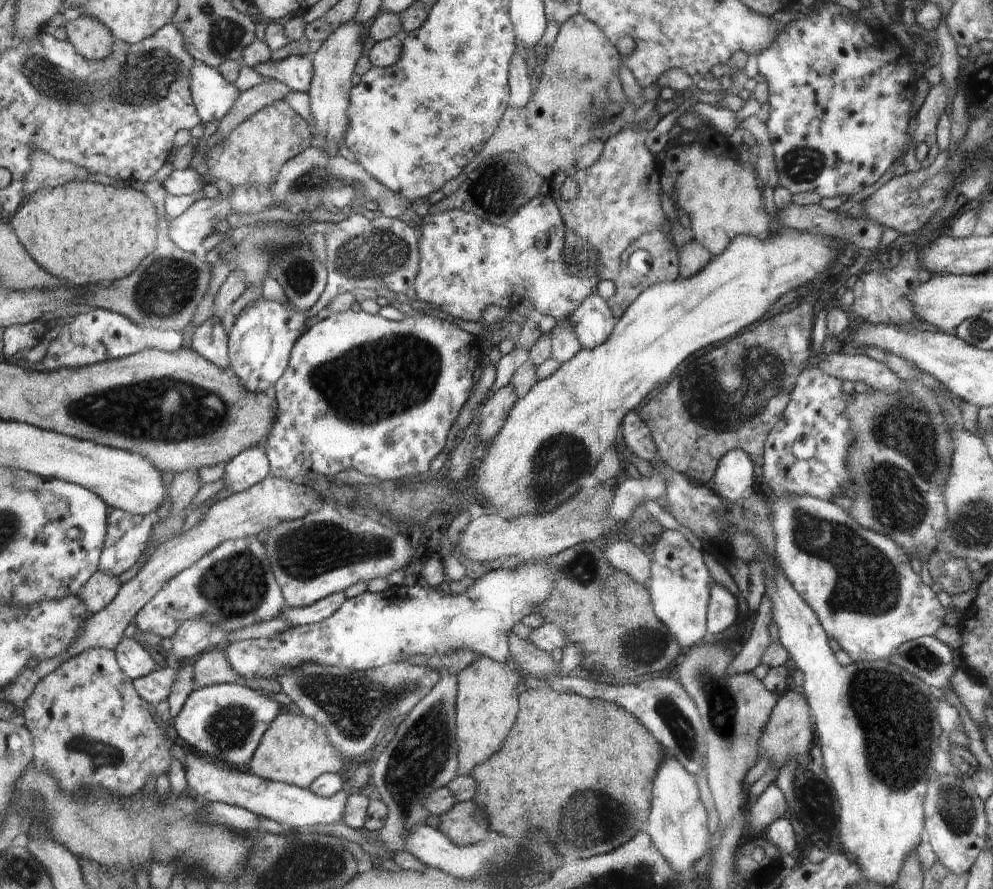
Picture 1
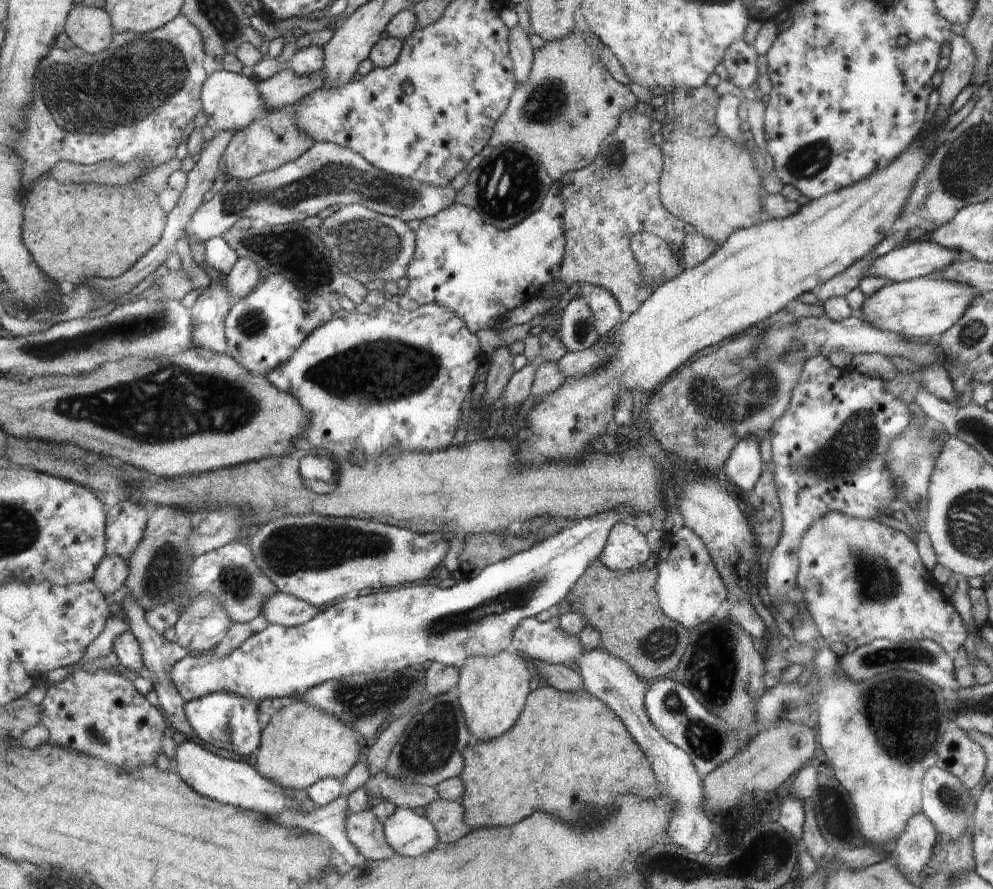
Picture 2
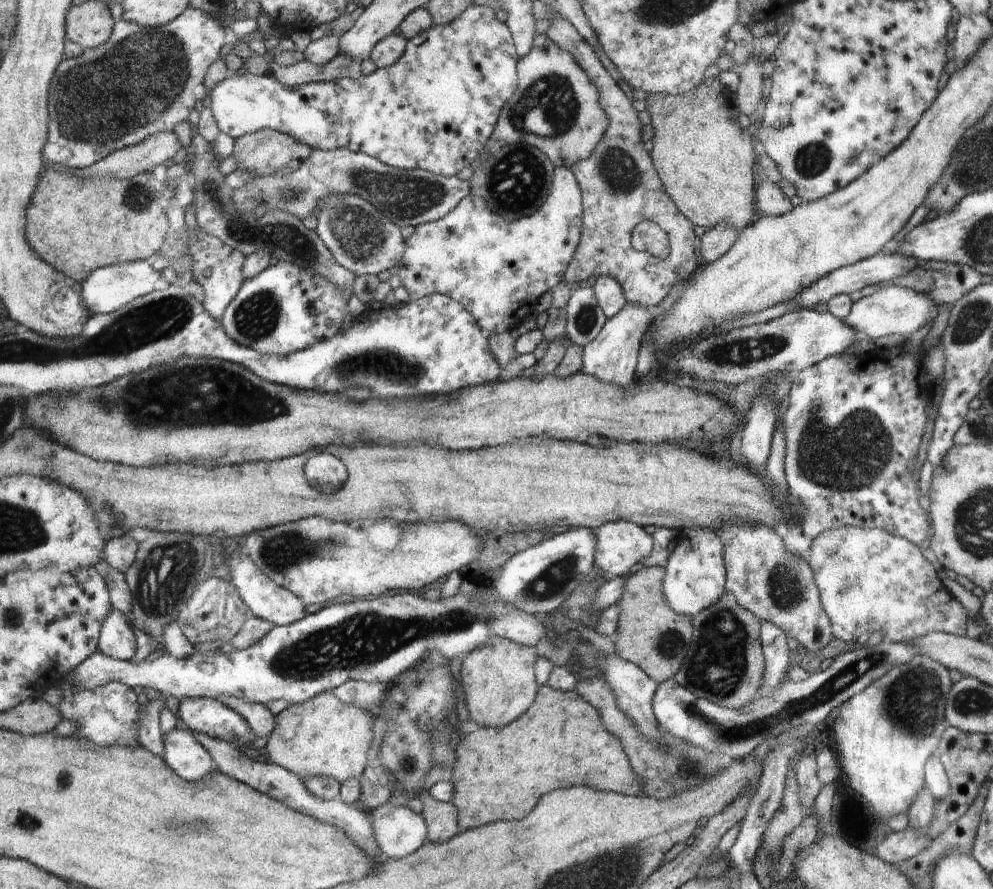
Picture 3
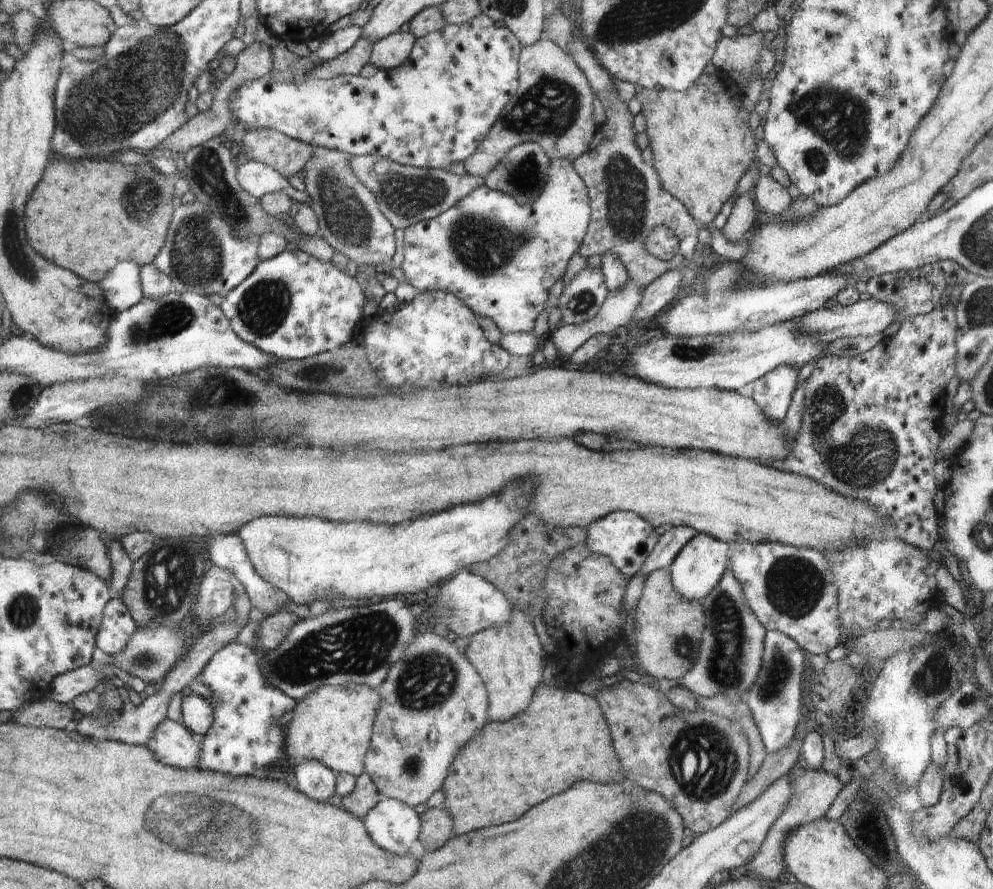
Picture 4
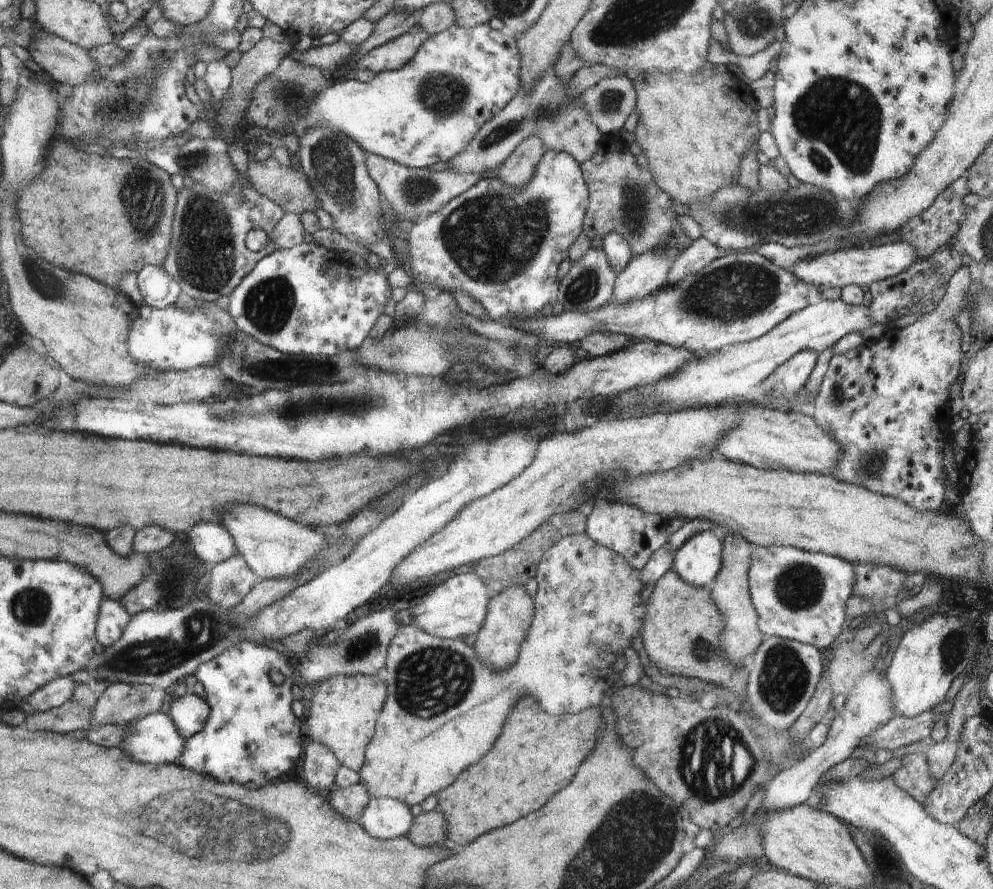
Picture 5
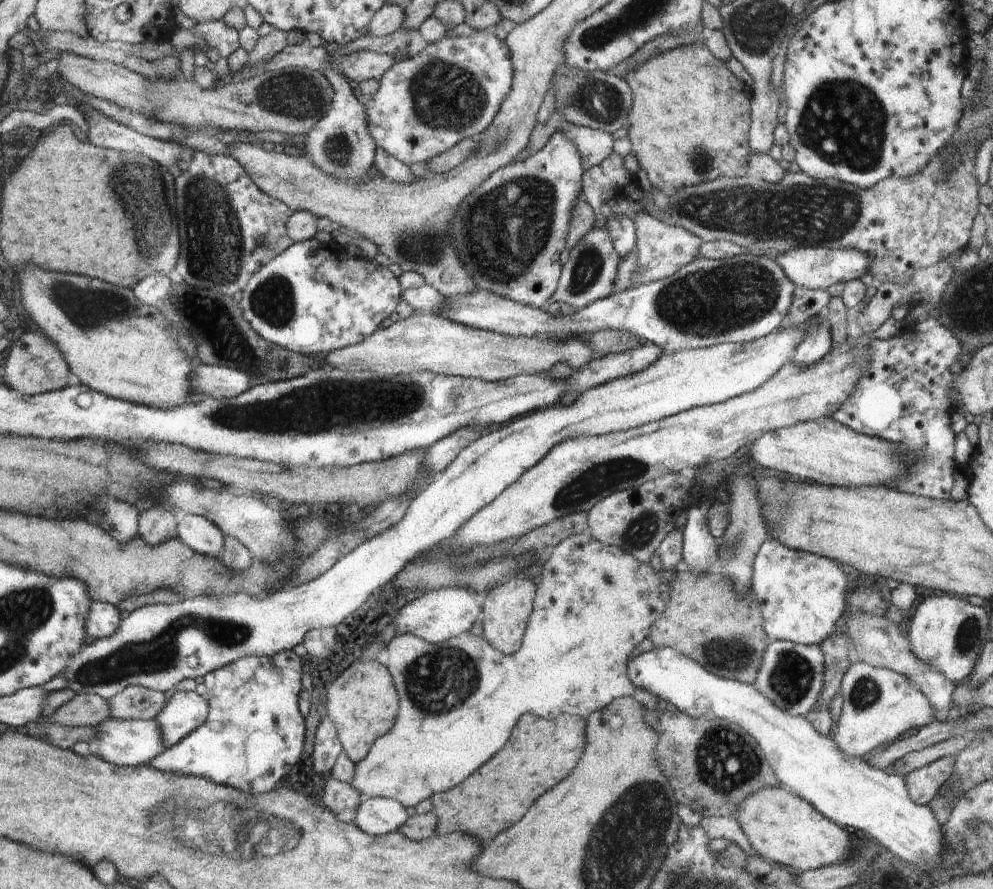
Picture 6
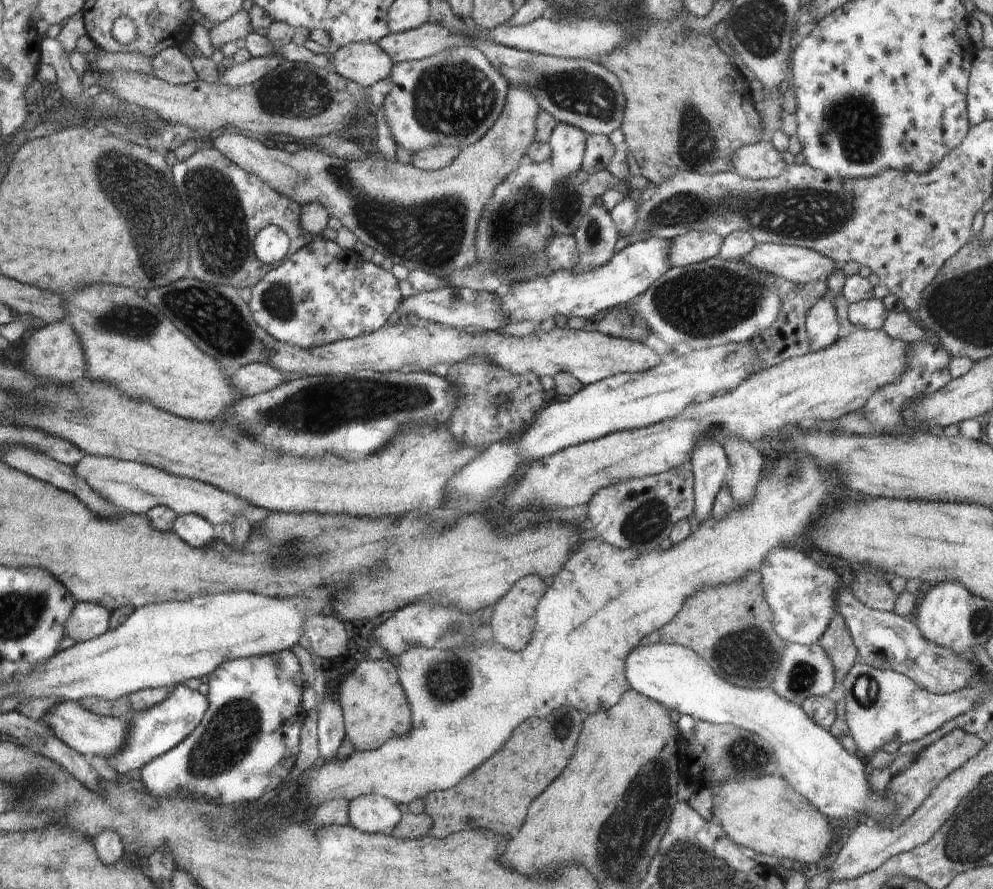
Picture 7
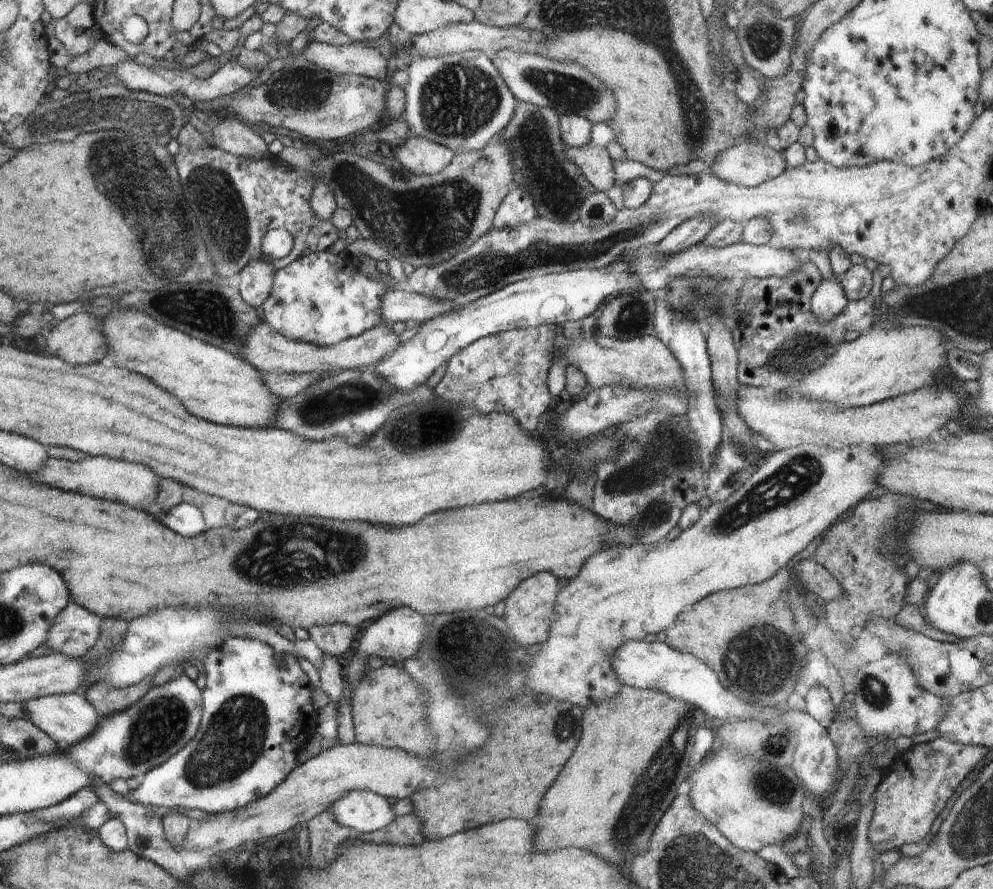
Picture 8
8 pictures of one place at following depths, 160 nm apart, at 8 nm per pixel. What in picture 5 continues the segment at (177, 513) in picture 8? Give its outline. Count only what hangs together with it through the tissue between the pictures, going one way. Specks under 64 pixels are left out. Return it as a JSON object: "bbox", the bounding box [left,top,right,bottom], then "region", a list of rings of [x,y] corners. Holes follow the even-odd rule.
{"bbox":[186,520,237,567],"region":[[[218,520],[200,521],[186,532],[192,550],[206,567],[213,566],[237,552],[232,537]]]}

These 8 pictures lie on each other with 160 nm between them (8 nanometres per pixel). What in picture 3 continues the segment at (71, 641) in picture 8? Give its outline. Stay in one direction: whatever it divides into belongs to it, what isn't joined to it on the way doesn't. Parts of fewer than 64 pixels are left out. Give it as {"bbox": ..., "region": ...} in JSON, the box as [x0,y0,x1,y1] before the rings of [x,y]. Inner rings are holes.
{"bbox":[100,608,137,661],"region":[[[113,608],[110,616],[104,621],[100,650],[112,658],[130,661],[137,649],[137,638],[131,625],[127,615]]]}

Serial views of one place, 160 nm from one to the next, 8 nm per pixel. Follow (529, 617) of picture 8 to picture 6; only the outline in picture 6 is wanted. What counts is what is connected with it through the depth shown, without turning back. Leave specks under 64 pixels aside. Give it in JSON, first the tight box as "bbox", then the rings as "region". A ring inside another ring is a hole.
{"bbox":[480,577,536,655],"region":[[[526,577],[510,578],[486,594],[486,600],[481,607],[480,621],[482,622],[482,636],[505,655],[511,655],[522,648],[523,637],[526,634],[527,622],[534,612],[534,592],[536,586],[533,580]]]}

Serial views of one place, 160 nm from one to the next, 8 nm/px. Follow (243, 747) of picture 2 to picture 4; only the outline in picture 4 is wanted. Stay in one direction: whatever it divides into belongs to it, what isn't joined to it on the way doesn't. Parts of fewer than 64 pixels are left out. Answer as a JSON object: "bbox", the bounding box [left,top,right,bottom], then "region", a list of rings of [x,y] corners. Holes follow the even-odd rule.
{"bbox":[180,692,214,738],"region":[[[193,692],[183,698],[181,709],[180,722],[183,722],[182,724],[192,734],[202,738],[211,729],[214,709],[209,699],[204,700],[200,695]]]}

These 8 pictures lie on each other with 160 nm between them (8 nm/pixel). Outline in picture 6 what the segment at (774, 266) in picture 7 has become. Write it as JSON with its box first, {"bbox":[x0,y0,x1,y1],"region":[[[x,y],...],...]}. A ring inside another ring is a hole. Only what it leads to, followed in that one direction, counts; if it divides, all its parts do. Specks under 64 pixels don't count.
{"bbox":[773,247,869,288],"region":[[[794,247],[787,251],[776,253],[773,258],[777,265],[784,271],[790,282],[804,288],[823,288],[837,282],[847,283],[849,280],[858,279],[867,272],[869,257],[859,250],[852,249],[829,249],[828,247]]]}

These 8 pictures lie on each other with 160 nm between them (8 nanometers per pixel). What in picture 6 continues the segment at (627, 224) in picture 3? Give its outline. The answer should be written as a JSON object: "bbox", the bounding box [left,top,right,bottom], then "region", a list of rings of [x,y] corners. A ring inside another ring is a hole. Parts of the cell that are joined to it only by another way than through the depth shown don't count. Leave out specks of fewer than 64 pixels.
{"bbox":[582,152,654,220],"region":[[[613,152],[610,157],[604,160],[594,169],[584,171],[584,186],[582,198],[592,207],[595,218],[602,214],[604,218],[610,218],[612,215],[626,215],[633,220],[633,214],[636,211],[653,211],[654,206],[653,193],[644,191],[638,184],[636,176],[630,176],[625,168],[622,168],[622,157]]]}

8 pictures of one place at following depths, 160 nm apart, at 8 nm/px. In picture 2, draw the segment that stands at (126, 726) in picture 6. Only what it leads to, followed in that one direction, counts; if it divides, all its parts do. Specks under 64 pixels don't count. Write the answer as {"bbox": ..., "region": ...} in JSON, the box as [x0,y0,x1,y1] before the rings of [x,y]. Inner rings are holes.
{"bbox":[173,739,289,816],"region":[[[185,739],[180,744],[176,744],[176,753],[173,758],[173,769],[197,792],[219,803],[244,807],[246,810],[253,810],[262,816],[277,815],[286,807],[289,810],[289,800],[283,791],[282,786],[266,779],[255,766],[249,765],[248,762],[235,761],[219,757],[210,753],[200,744],[194,743],[191,739]]]}

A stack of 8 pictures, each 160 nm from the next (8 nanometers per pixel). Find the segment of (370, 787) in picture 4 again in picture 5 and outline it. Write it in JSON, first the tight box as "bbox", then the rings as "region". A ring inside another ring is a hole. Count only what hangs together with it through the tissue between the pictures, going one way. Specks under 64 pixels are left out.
{"bbox":[328,782,369,821],"region":[[[358,782],[346,788],[334,787],[328,801],[344,818],[358,821],[369,798],[363,784]]]}

